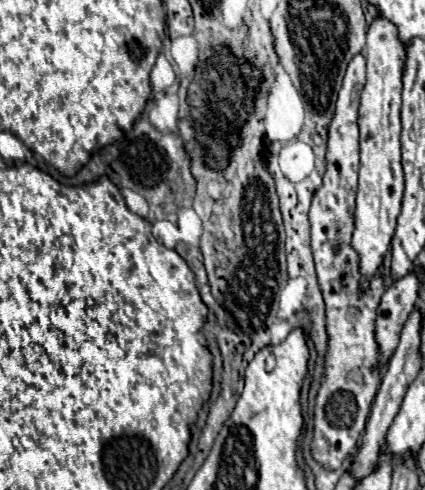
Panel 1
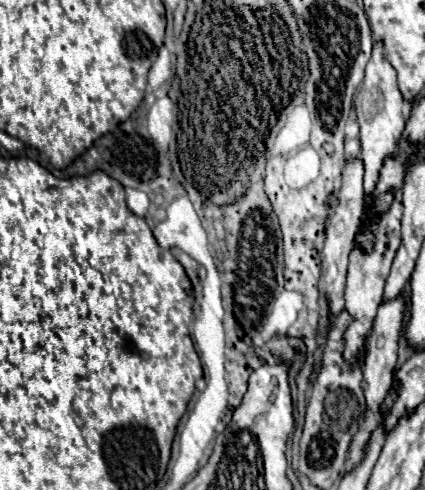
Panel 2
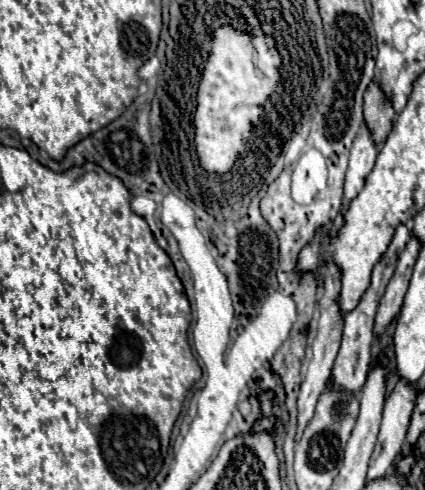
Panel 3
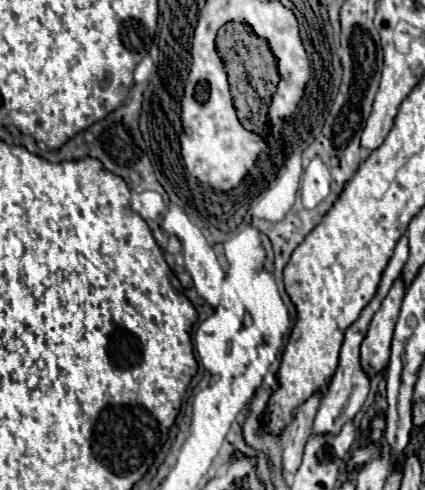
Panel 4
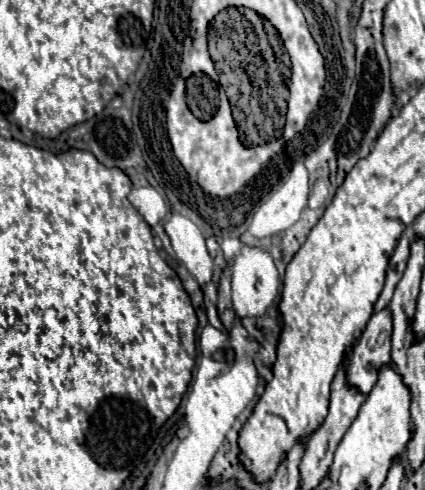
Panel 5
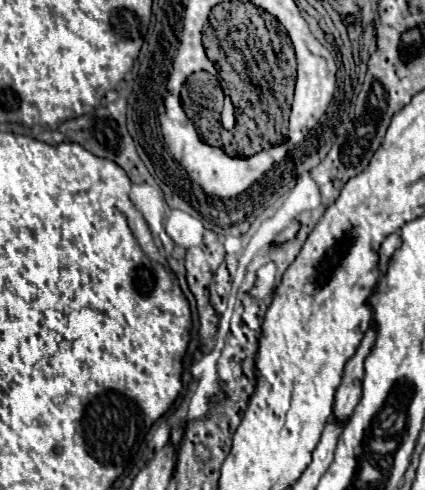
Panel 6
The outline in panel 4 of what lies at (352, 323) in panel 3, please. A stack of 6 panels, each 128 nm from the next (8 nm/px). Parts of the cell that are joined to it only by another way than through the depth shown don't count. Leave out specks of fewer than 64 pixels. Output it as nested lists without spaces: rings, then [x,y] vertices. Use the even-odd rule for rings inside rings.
[[[402,236],[396,244],[396,250],[394,250],[394,256],[390,258],[384,274],[382,274],[382,282],[378,286],[378,292],[376,296],[372,298],[372,302],[362,310],[360,318],[346,330],[344,334],[344,344],[342,344],[342,350],[340,350],[340,362],[338,362],[338,368],[336,368],[336,374],[332,376],[332,382],[328,386],[328,392],[324,394],[324,398],[320,400],[320,408],[318,408],[318,414],[316,414],[316,420],[314,420],[314,428],[312,432],[314,434],[322,434],[322,436],[336,436],[342,426],[348,422],[348,420],[354,420],[354,416],[360,412],[360,408],[364,406],[364,400],[368,396],[368,390],[370,390],[370,380],[366,378],[366,374],[362,372],[362,366],[360,366],[360,342],[362,338],[366,336],[366,330],[368,330],[368,324],[374,316],[374,312],[380,308],[384,296],[388,294],[388,288],[392,288],[396,276],[402,274],[402,268],[408,260],[408,236]]]

